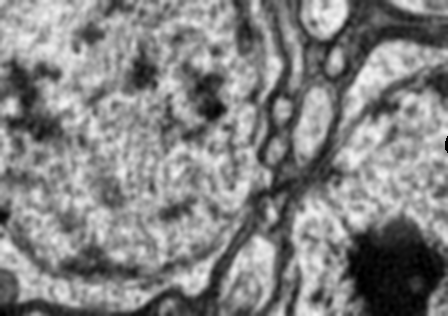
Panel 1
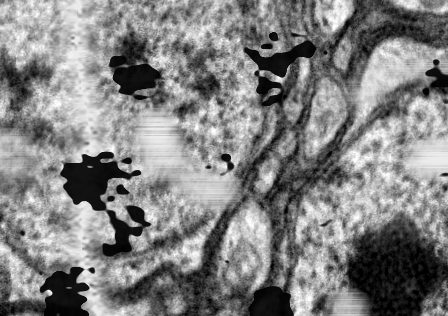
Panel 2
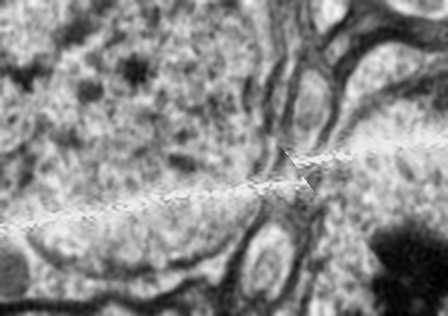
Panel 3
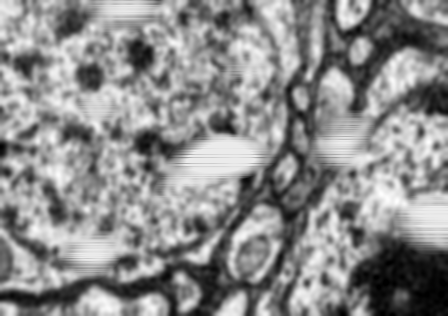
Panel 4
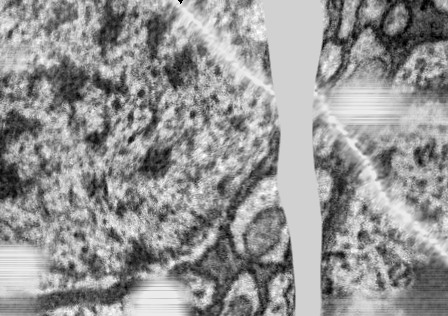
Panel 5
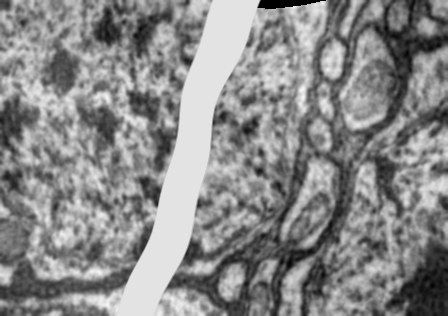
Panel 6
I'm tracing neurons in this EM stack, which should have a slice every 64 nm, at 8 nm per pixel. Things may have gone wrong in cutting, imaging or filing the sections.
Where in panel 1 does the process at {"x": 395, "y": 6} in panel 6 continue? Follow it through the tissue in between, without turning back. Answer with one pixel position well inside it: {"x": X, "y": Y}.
{"x": 334, "y": 68}

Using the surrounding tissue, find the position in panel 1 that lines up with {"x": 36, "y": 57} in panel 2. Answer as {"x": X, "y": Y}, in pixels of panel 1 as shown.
{"x": 46, "y": 58}

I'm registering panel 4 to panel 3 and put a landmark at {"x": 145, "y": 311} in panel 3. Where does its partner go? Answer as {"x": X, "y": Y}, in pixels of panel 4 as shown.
{"x": 126, "y": 297}

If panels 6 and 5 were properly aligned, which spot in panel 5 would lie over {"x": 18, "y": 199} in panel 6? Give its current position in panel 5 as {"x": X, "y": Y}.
{"x": 6, "y": 209}

